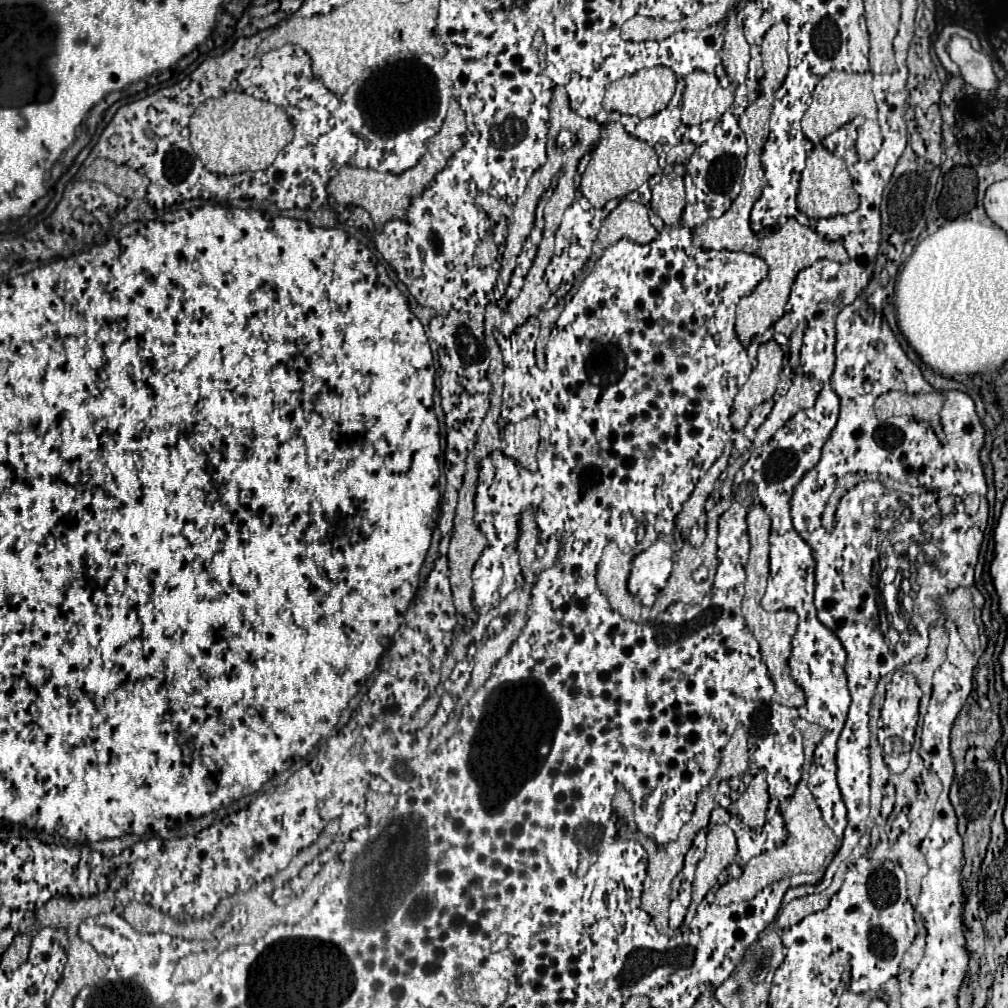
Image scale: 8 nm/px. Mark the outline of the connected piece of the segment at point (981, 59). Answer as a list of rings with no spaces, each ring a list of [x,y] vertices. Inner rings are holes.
[[[952,37],[946,47],[950,59],[960,67],[960,75],[966,83],[970,83],[976,89],[992,91],[998,85],[998,79],[994,75],[990,57],[982,51],[976,51],[968,39]]]

